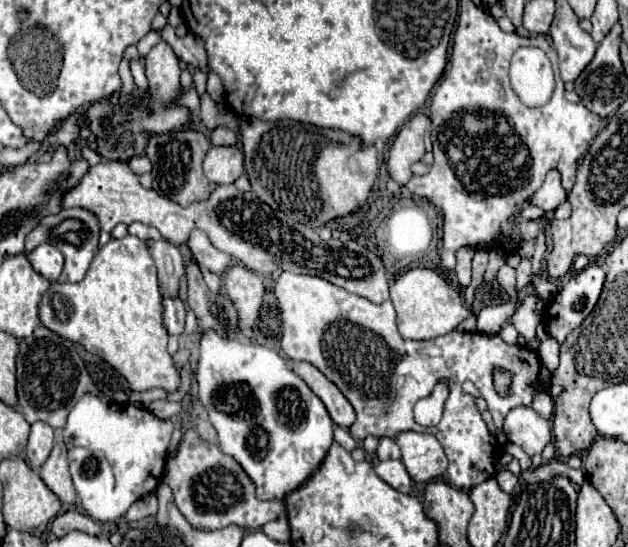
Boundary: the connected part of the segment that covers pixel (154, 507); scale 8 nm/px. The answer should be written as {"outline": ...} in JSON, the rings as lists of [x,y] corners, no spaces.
{"outline":[[[150,493],[146,497],[142,497],[140,501],[136,501],[124,515],[126,521],[140,521],[148,515],[154,515],[158,511],[158,503],[156,503],[156,497]]]}

